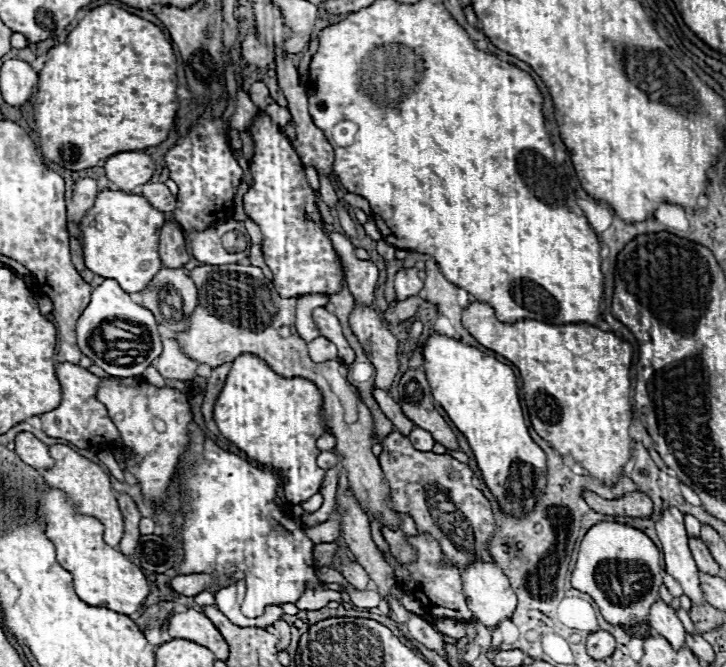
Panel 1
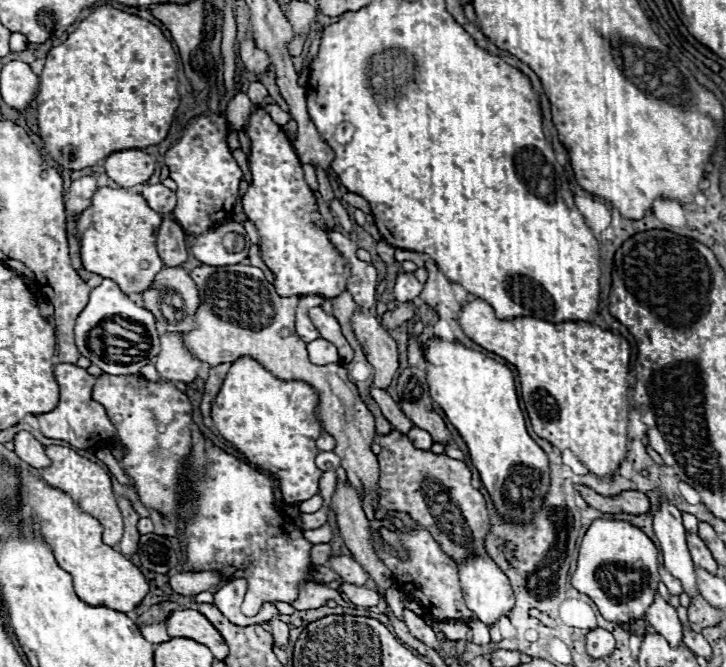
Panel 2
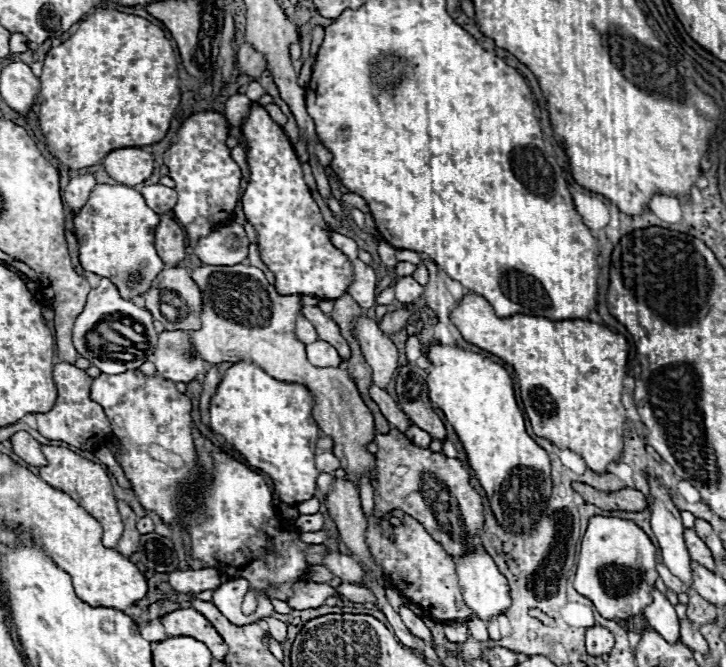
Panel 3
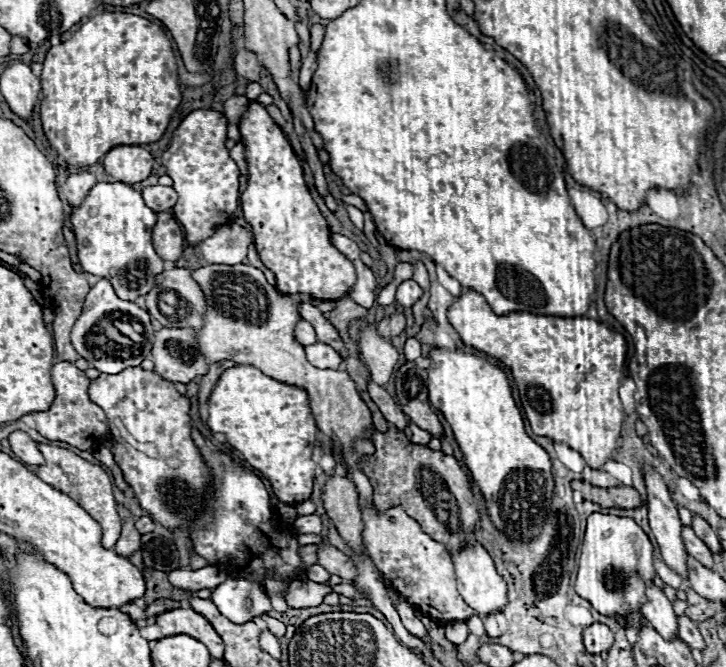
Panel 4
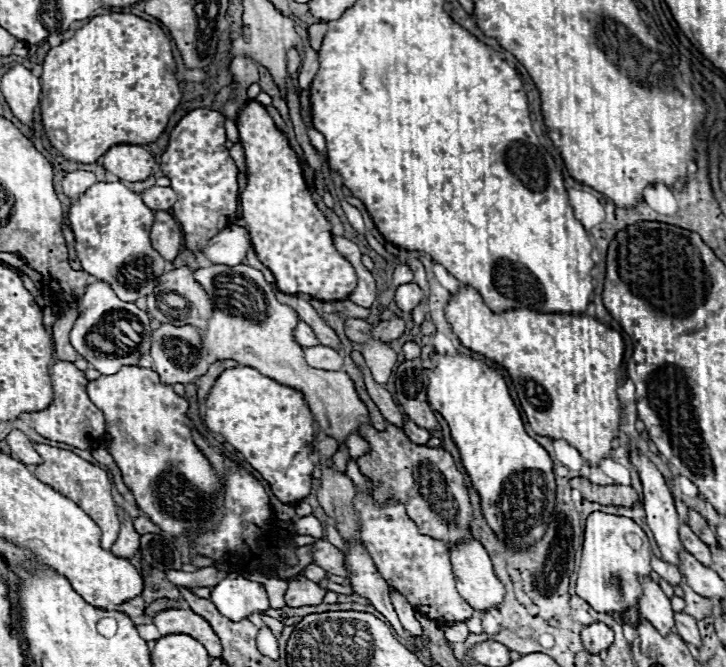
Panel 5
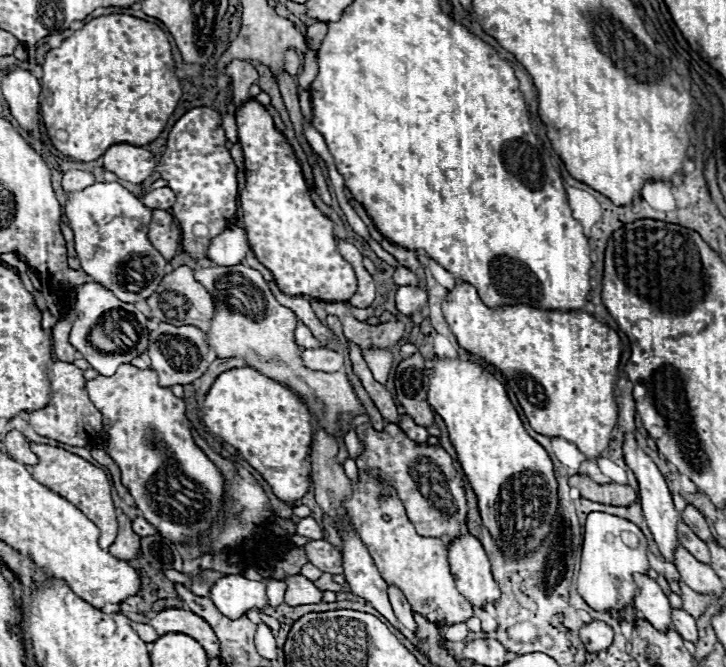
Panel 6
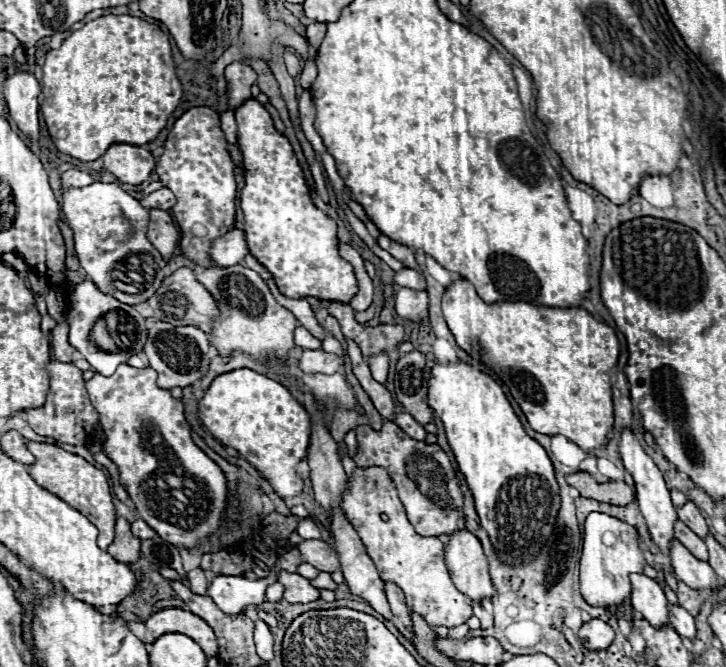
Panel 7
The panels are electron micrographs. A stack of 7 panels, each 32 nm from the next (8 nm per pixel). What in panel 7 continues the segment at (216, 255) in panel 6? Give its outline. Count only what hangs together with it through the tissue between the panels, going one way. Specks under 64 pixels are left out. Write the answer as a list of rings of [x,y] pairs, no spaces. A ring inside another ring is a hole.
[[[232,228],[230,232],[222,234],[218,240],[214,240],[210,248],[210,258],[216,262],[216,266],[222,266],[222,268],[240,264],[246,254],[248,254],[246,236],[244,236],[244,230],[238,230],[238,228]]]

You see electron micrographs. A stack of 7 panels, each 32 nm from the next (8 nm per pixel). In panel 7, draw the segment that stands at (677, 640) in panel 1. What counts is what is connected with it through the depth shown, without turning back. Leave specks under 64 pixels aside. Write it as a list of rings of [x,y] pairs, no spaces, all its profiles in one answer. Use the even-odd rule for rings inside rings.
[[[634,574],[630,576],[632,580],[632,606],[638,614],[642,614],[654,628],[662,628],[668,622],[668,600],[664,596],[664,590],[658,586],[656,580],[644,576],[644,574]]]

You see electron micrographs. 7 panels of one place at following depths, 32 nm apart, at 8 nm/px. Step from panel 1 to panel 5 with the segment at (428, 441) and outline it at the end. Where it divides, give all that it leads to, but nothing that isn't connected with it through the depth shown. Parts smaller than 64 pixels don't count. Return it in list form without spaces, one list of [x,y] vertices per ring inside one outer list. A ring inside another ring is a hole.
[[[406,420],[404,432],[406,432],[406,436],[408,436],[414,444],[426,444],[426,442],[430,440],[430,432],[424,430],[424,428],[420,428],[420,426],[416,426],[412,420]]]

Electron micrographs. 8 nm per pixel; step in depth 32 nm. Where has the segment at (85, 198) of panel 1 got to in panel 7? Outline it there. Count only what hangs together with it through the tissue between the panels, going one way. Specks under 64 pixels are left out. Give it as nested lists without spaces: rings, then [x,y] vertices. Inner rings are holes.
[[[66,170],[62,174],[62,186],[64,188],[84,188],[86,184],[92,184],[94,176],[84,170]]]

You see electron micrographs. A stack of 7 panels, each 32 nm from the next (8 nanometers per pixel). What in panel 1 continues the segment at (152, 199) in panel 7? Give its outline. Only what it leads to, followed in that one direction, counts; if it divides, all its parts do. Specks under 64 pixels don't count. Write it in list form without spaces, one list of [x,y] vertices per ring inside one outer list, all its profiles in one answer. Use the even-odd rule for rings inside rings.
[[[148,182],[142,186],[142,194],[152,202],[154,208],[160,212],[172,212],[176,206],[176,198],[170,194],[166,184],[162,182]]]

